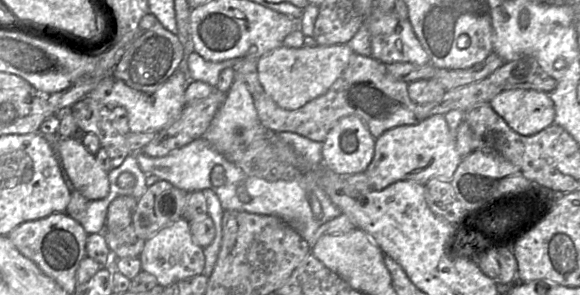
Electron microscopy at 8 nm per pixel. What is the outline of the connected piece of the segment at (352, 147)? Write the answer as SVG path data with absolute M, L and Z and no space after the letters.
M343 117L322 142L323 166L343 176L364 173L374 157L375 142L362 119Z

